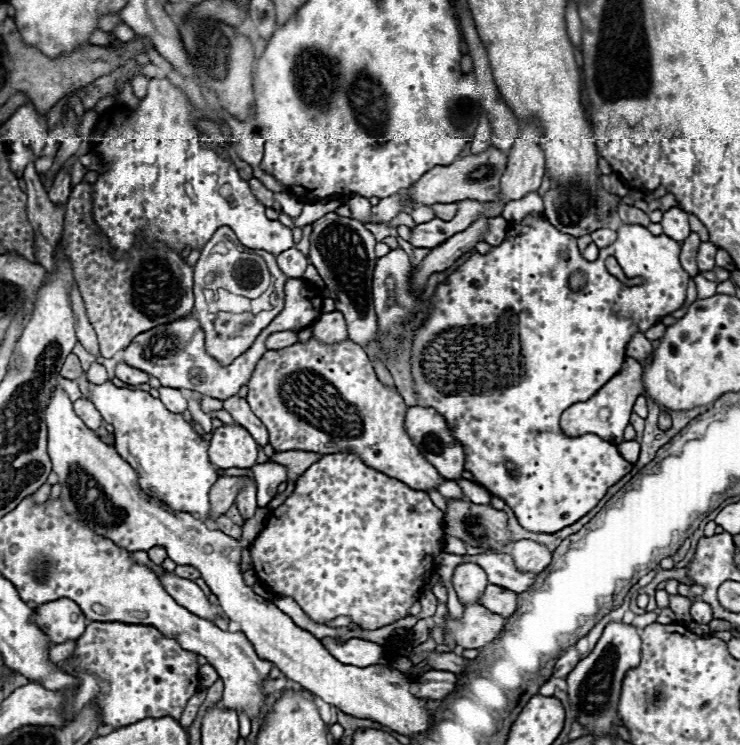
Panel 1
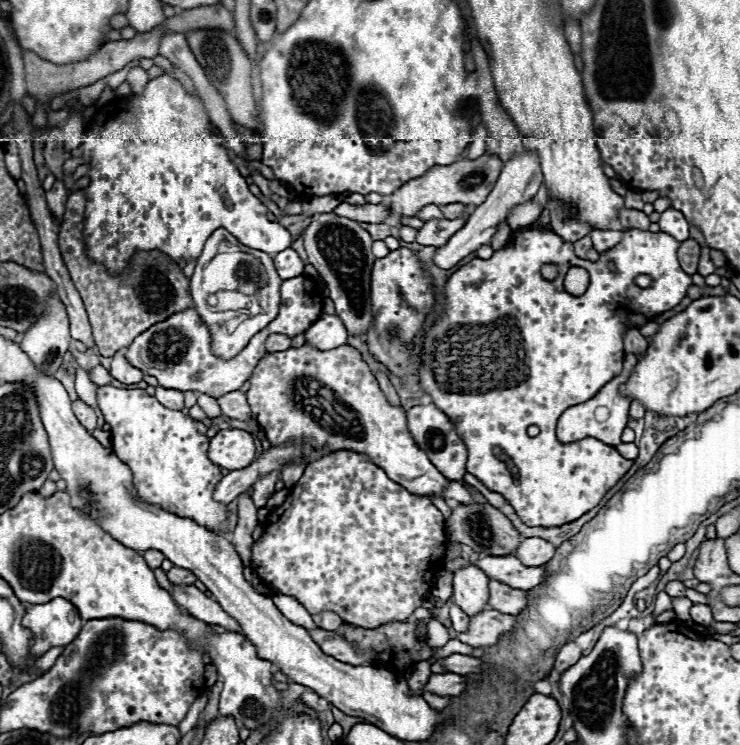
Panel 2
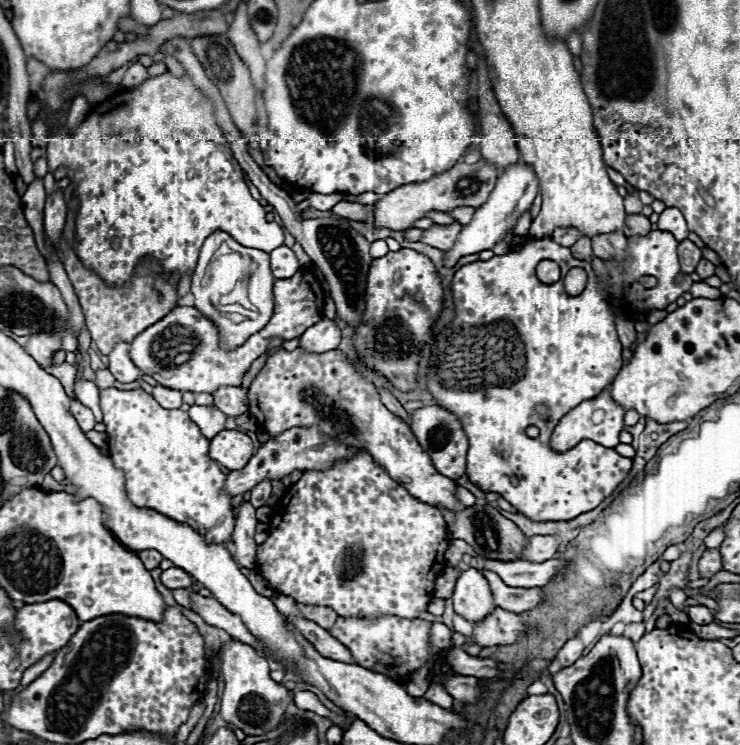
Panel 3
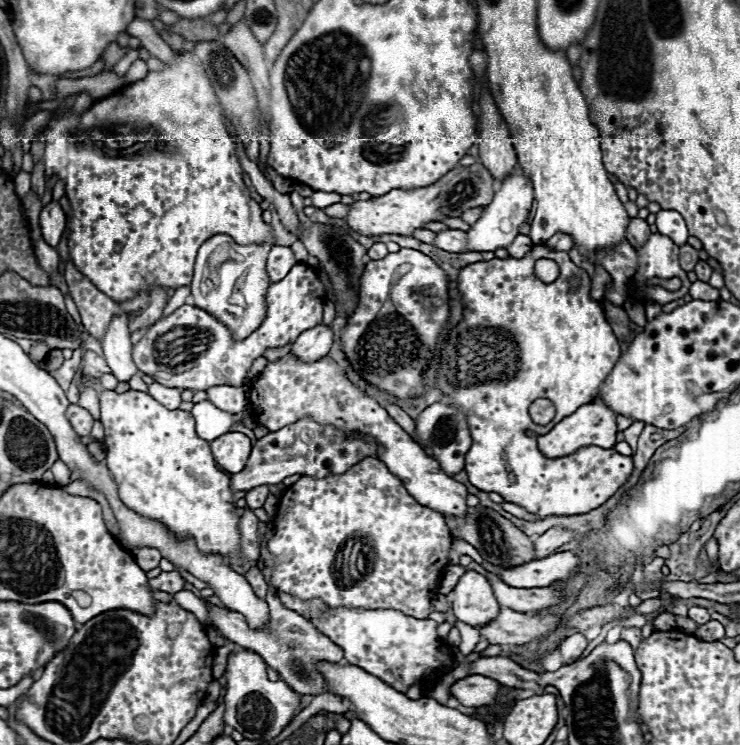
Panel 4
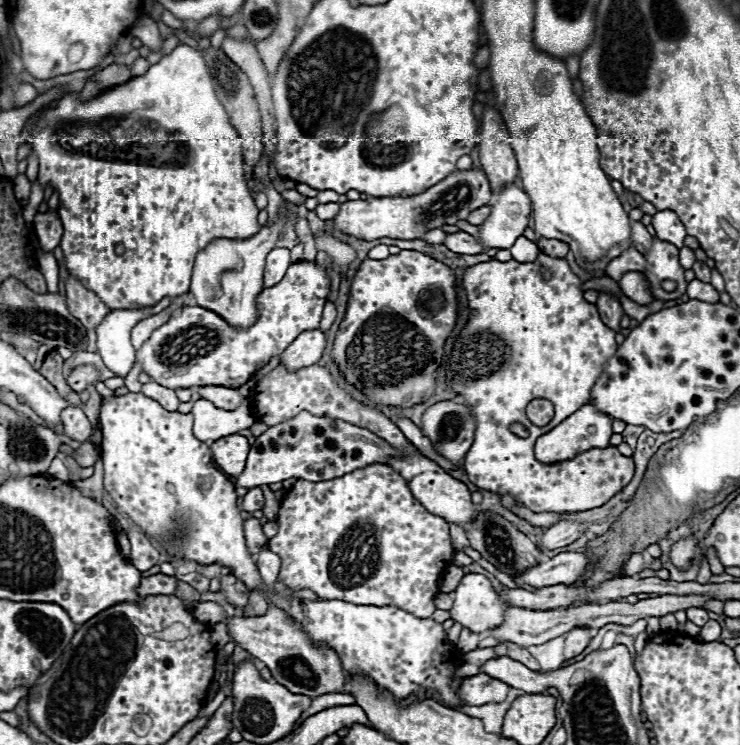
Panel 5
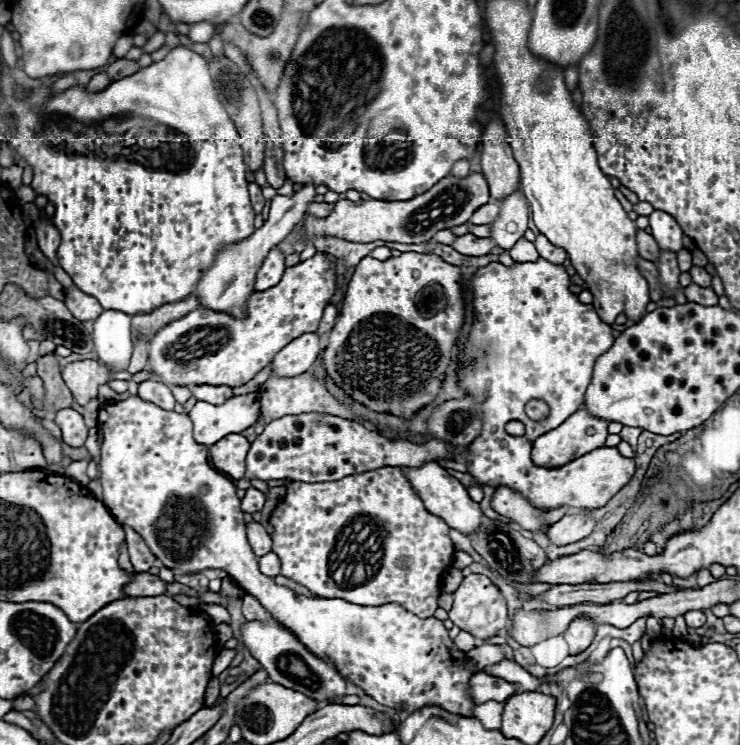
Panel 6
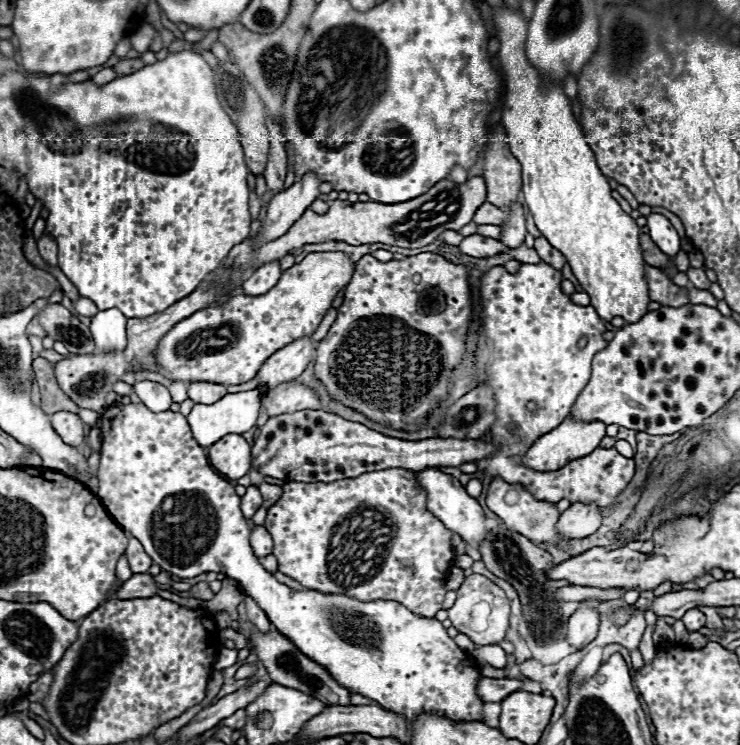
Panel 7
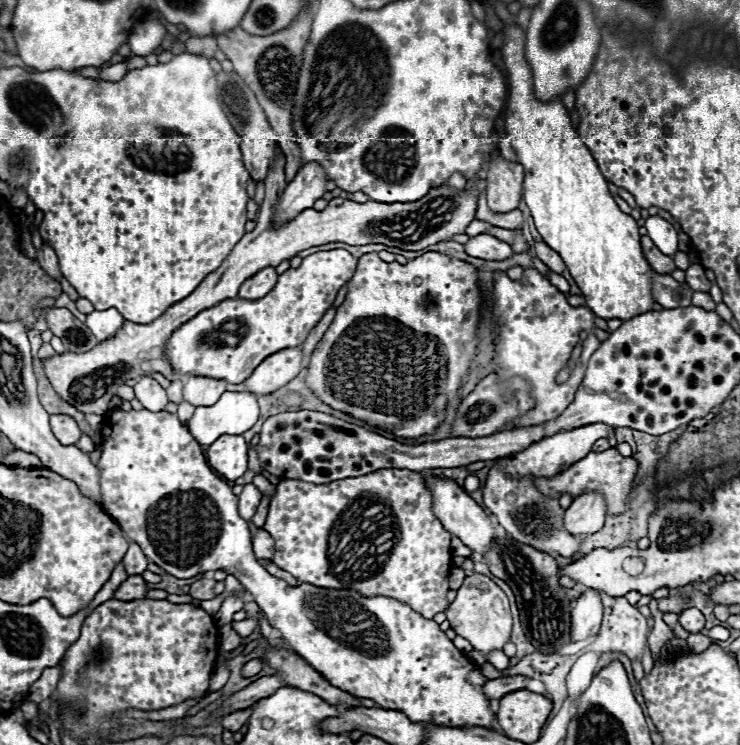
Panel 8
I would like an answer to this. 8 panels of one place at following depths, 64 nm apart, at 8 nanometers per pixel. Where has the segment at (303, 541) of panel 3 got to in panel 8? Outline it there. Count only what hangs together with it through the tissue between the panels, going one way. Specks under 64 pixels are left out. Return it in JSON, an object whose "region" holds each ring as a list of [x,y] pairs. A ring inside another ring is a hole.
{"region":[[[384,468],[384,470],[376,470],[376,472],[370,472],[370,474],[358,476],[358,478],[334,480],[330,484],[308,484],[308,482],[302,482],[302,480],[282,480],[276,486],[276,496],[270,500],[270,510],[268,510],[264,530],[270,532],[270,536],[276,542],[272,562],[278,568],[284,568],[286,572],[290,572],[300,584],[316,584],[318,588],[348,588],[348,590],[360,592],[362,596],[388,596],[388,598],[394,598],[394,600],[400,600],[400,602],[408,604],[414,612],[422,614],[424,618],[432,618],[434,614],[446,610],[446,606],[448,606],[446,592],[448,592],[448,574],[450,574],[450,568],[452,568],[452,552],[450,552],[452,534],[448,530],[444,530],[440,520],[432,514],[430,490],[424,484],[424,476],[418,474],[418,472],[400,470],[400,468]]]}

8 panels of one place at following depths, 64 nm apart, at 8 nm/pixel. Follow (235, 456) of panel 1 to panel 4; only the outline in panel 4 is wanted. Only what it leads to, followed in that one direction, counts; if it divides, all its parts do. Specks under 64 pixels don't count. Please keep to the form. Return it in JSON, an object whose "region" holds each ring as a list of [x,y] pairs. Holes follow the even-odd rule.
{"region":[[[226,432],[224,436],[218,436],[216,440],[212,440],[210,448],[212,448],[214,460],[226,472],[236,474],[244,468],[248,456],[250,456],[250,450],[252,450],[252,442],[242,432]]]}

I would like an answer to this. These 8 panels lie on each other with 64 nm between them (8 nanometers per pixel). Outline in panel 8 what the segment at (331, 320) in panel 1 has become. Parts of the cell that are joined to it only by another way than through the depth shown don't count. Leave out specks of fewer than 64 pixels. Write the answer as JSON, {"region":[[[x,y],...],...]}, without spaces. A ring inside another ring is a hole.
{"region":[[[300,346],[284,348],[268,356],[244,384],[252,394],[258,396],[272,394],[278,388],[286,386],[292,378],[296,378],[302,368],[304,368],[304,350]]]}

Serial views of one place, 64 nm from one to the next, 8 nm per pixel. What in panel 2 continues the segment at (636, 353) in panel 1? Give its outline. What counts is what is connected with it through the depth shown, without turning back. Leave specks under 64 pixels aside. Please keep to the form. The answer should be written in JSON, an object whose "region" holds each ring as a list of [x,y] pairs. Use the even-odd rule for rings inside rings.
{"region":[[[628,330],[628,334],[624,334],[624,350],[626,354],[640,356],[648,350],[648,342],[638,330]]]}

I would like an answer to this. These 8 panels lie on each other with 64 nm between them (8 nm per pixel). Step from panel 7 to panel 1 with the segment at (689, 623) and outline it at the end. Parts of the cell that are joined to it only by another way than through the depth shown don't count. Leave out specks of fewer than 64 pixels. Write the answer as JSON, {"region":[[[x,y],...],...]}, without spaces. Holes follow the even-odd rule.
{"region":[[[696,600],[696,602],[692,602],[690,616],[698,624],[708,624],[712,620],[712,608],[710,608],[710,604],[706,604],[702,600]]]}

